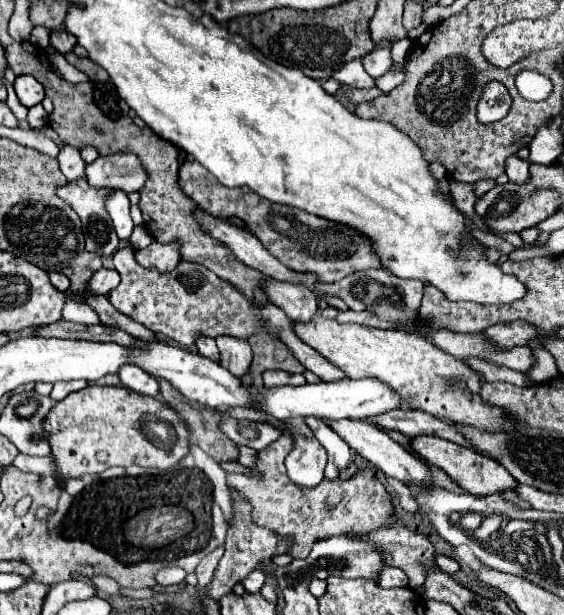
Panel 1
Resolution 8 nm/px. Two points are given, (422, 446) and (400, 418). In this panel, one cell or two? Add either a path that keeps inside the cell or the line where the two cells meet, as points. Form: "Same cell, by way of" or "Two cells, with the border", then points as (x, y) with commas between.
Two cells, with the border (411, 438), (414, 438), (418, 435), (436, 436), (440, 439), (445, 439), (446, 441), (453, 441), (458, 445), (463, 445), (471, 448)

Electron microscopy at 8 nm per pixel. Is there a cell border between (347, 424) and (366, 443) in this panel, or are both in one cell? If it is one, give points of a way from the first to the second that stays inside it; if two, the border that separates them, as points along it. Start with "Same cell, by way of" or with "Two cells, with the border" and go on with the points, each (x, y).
Same cell, by way of (363, 443)

